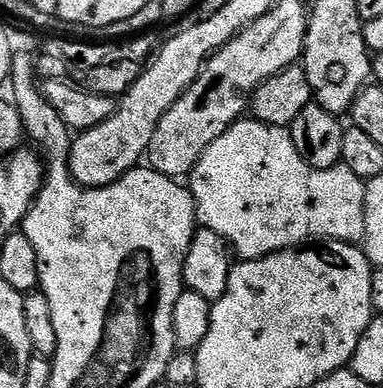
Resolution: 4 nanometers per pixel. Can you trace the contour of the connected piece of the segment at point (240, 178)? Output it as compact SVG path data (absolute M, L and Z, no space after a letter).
M256 119L237 121L203 151L187 185L197 205L198 222L228 241L232 252L242 261L254 261L306 243L357 243L365 236L365 181L343 163L329 169L311 167L299 155L292 132L279 125L265 125Z

